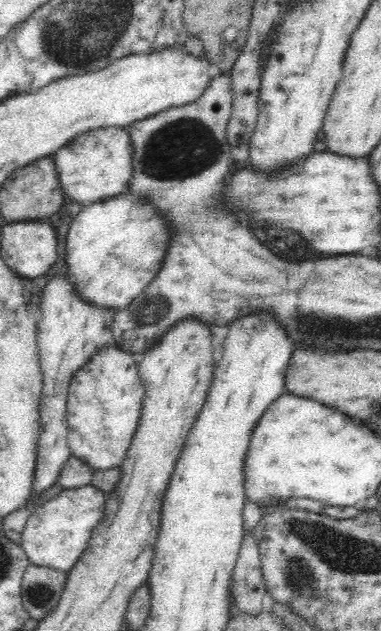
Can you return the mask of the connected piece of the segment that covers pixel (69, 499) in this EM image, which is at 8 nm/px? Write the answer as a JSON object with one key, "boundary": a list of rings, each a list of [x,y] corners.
{"boundary":[[[88,484],[84,487],[62,490],[57,497],[36,508],[25,524],[21,535],[22,550],[30,564],[50,566],[67,572],[84,554],[94,527],[104,515],[107,494]]]}

